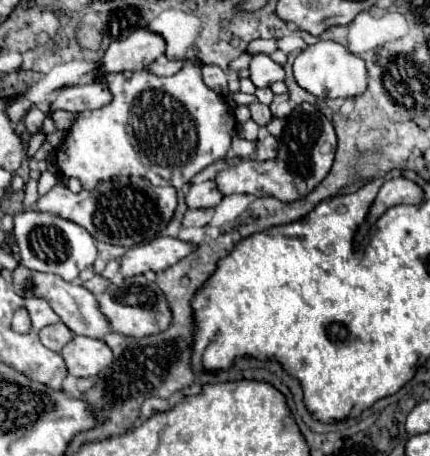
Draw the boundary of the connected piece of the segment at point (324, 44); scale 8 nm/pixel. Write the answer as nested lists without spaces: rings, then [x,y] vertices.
[[[319,40],[317,44],[307,46],[293,62],[293,76],[303,90],[317,98],[351,98],[367,90],[365,62],[331,40]]]

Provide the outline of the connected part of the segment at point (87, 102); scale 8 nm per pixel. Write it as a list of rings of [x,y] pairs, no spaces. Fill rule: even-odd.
[[[95,82],[95,84],[89,84],[89,86],[59,90],[57,98],[51,102],[51,112],[55,112],[55,110],[83,112],[83,110],[101,108],[109,102],[111,102],[111,94],[107,90],[107,84]]]

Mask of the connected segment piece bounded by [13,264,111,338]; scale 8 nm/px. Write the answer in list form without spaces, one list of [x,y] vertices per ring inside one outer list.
[[[19,264],[13,270],[13,288],[23,298],[45,298],[49,302],[49,306],[55,310],[55,314],[63,320],[65,326],[69,326],[69,330],[73,334],[83,334],[83,336],[91,336],[91,338],[103,338],[107,332],[111,332],[109,322],[101,314],[95,296],[87,288],[83,288],[79,284],[65,282],[63,278],[57,278],[55,274],[35,272],[35,270],[29,270],[29,268]]]

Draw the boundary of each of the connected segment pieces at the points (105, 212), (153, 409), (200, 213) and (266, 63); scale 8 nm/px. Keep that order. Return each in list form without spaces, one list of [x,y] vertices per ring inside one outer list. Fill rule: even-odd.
[[[55,149],[48,158],[48,170],[58,176],[58,183],[51,188],[45,196],[37,200],[37,210],[57,214],[59,218],[71,220],[79,226],[83,226],[95,240],[107,242],[107,244],[119,244],[125,248],[143,244],[153,240],[153,234],[157,236],[167,222],[171,220],[175,208],[177,208],[177,194],[173,186],[155,188],[149,180],[131,176],[131,178],[113,178],[101,182],[95,190],[83,190],[79,194],[73,194],[62,182],[62,176],[55,162]]]
[[[147,398],[143,402],[143,408],[141,408],[141,414],[147,414],[147,418],[151,414],[157,414],[161,410],[171,410],[171,404],[167,400],[161,400],[161,398]]]
[[[187,210],[183,214],[183,220],[181,220],[181,226],[183,228],[189,228],[189,226],[207,226],[213,218],[213,212],[215,210]]]
[[[257,54],[249,64],[249,78],[257,88],[269,88],[273,82],[285,78],[285,70],[265,54]]]

